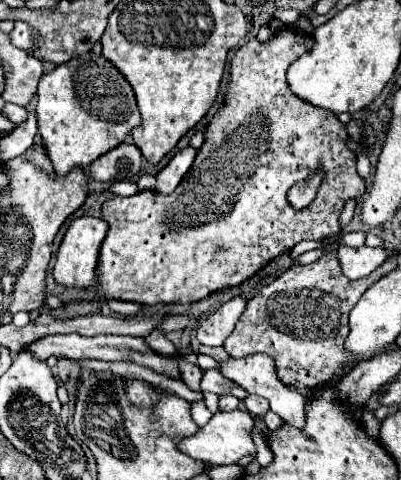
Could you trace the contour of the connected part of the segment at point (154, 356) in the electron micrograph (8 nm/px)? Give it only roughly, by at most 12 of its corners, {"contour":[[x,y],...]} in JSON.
{"contour":[[52,335],[30,347],[36,359],[126,361],[182,379],[178,363],[142,337]]}

